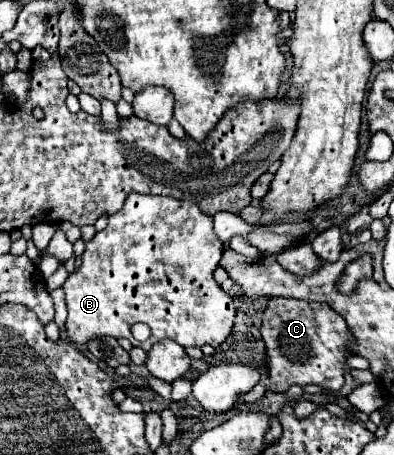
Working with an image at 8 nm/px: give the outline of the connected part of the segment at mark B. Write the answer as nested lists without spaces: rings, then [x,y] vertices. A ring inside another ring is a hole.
[[[131,192],[125,206],[109,216],[109,226],[103,232],[97,232],[95,238],[85,244],[81,268],[69,274],[67,282],[63,284],[69,308],[69,318],[65,324],[69,340],[77,346],[87,346],[89,338],[113,336],[127,338],[133,346],[143,350],[151,350],[151,346],[163,338],[171,338],[183,348],[203,344],[211,344],[213,348],[221,346],[231,334],[235,320],[233,298],[223,292],[213,278],[221,254],[223,244],[217,240],[213,230],[213,218],[201,212],[193,200]],[[135,322],[143,322],[151,328],[149,340],[137,342],[129,334]]]

